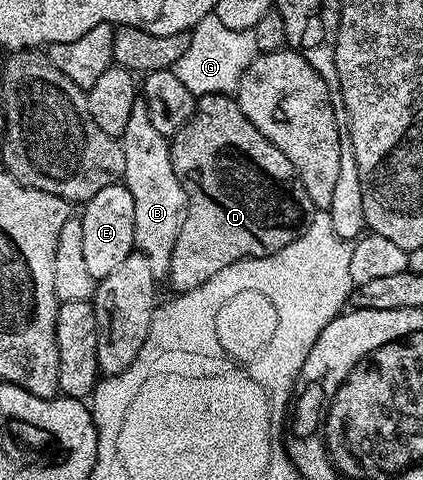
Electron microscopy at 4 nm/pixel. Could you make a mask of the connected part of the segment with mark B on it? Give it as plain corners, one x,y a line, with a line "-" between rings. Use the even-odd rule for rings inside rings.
144,103
134,105
131,119
127,119
125,132
119,138
125,156
125,175
123,183
127,191
131,191
131,199
135,199
135,219
133,220
133,244
136,252
142,253
151,263
151,271
158,279
164,278
169,271
171,251
175,251
175,239
179,239
179,231
183,231
183,219
187,215
187,199
179,179
175,175
175,167
171,167
169,158
170,138
163,136
149,118

